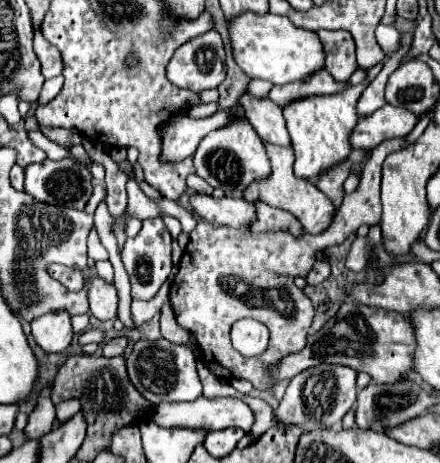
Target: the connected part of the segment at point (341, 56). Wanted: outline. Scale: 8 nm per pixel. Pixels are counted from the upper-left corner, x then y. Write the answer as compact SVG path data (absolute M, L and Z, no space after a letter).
M318 31L320 41L324 41L324 51L328 51L326 71L334 81L346 81L356 69L356 43L348 31Z

